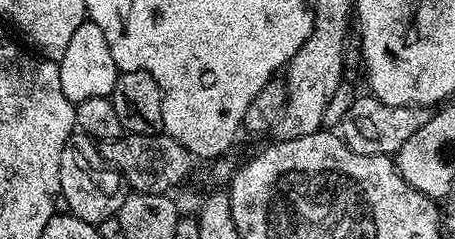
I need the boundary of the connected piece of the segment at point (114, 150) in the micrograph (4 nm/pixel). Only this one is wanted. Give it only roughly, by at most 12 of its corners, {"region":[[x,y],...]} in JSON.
{"region":[[167,134],[100,144],[133,191],[163,195],[195,163]]}

